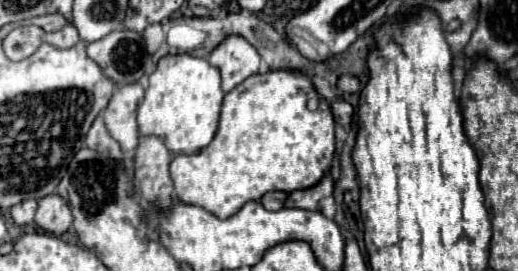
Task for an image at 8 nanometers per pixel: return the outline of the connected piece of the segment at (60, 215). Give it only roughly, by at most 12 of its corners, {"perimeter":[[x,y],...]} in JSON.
{"perimeter":[[59,194],[39,200],[35,224],[61,236],[73,218]]}

